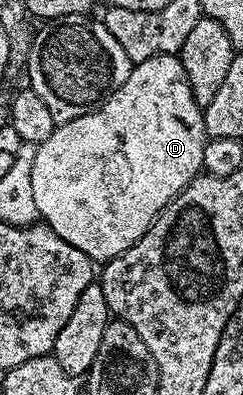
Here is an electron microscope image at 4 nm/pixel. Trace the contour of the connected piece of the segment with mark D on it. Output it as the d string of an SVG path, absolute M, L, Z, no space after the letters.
M161 54L152 56L148 60L131 65L128 80L120 88L107 94L106 99L84 116L76 116L72 120L55 125L52 136L48 140L37 143L38 151L32 160L32 196L36 196L36 208L39 219L45 225L51 226L72 248L80 248L95 263L105 264L110 259L120 256L156 220L156 216L169 204L179 192L186 187L197 174L203 173L202 161L204 160L204 144L206 143L206 129L204 128L203 107L196 104L196 96L192 96L192 88L188 84L188 76L184 72L184 64L178 54Z

